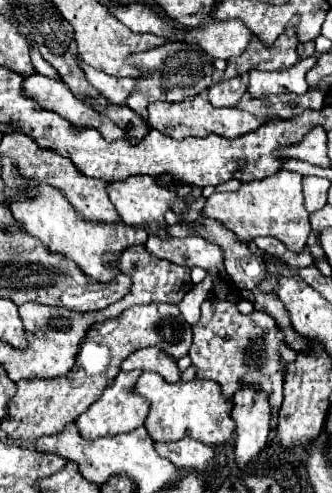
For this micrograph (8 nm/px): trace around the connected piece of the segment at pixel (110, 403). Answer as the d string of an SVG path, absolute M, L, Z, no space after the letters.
M133 370L133 372L119 372L117 380L105 388L103 396L89 406L87 412L83 412L77 418L77 426L79 432L83 434L83 438L99 438L99 436L115 436L121 432L131 432L139 426L143 426L143 418L149 412L149 402L145 402L145 398L141 398L137 392L133 392L133 386L137 382L137 378L141 376L141 370Z

